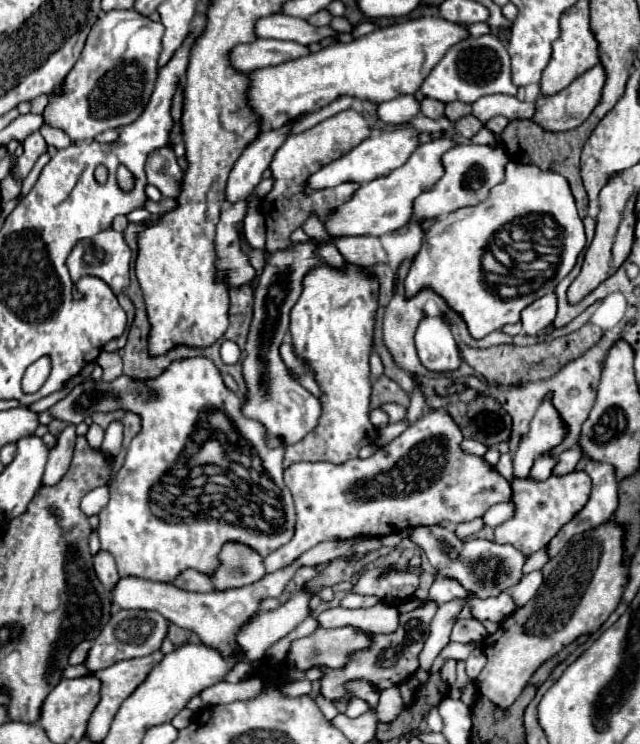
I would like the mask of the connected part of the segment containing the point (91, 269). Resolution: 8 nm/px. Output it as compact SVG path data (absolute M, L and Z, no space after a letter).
M112 228L98 232L94 238L88 240L104 258L96 264L90 264L86 272L90 276L98 276L104 280L114 294L120 294L128 288L128 264L130 264L130 248L124 242L122 232Z

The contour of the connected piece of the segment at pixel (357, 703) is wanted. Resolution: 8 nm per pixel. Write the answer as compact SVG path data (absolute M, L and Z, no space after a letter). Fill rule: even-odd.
M350 698L348 700L348 708L346 708L346 716L348 718L358 718L364 712L374 712L374 710L364 700L358 700L358 698Z

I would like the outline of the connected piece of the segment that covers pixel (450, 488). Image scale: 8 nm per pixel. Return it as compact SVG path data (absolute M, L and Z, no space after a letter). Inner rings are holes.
M434 410L434 412L424 414L418 422L414 422L414 426L406 428L398 438L394 438L390 444L378 448L378 450L376 450L370 458L366 458L366 460L352 458L352 460L348 460L348 462L344 462L344 464L338 464L338 466L336 466L336 464L330 464L330 462L298 462L298 464L294 464L294 466L288 466L288 468L284 470L284 482L286 482L286 486L290 488L292 498L294 498L294 504L296 504L296 532L294 532L294 538L292 538L288 544L280 546L278 550L274 550L272 554L266 556L266 570L280 570L280 568L284 568L288 562L294 562L302 552L306 552L308 548L312 548L312 546L316 546L318 542L324 542L324 540L352 538L352 536L360 536L360 534L364 534L364 536L386 536L386 534L394 534L394 532L400 532L400 530L404 530L404 528L410 528L410 526L430 526L430 524L438 524L438 522L442 522L442 520L450 520L450 522L456 522L456 524L472 522L474 518L482 518L484 512L486 512L490 506L494 506L494 504L498 504L498 502L510 502L510 500L512 500L510 482L508 482L492 464L488 464L482 456L464 452L464 450L460 448L462 440L464 440L464 436L462 436L458 424L454 422L454 418L452 418L448 412L444 412L444 410Z

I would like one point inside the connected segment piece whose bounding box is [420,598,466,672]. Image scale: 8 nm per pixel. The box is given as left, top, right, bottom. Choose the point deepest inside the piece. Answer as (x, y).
(439, 638)

